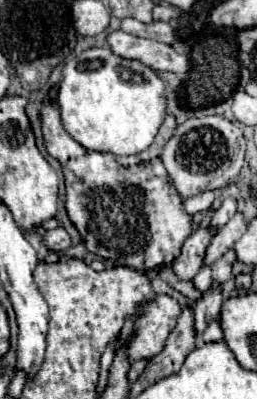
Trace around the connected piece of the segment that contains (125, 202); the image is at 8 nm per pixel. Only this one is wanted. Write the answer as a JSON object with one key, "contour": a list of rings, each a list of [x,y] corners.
{"contour":[[[43,102],[41,106],[41,132],[49,156],[57,158],[63,166],[67,188],[65,208],[75,228],[81,232],[89,252],[97,254],[111,266],[127,266],[133,270],[149,270],[157,268],[159,264],[171,264],[179,256],[181,244],[191,234],[191,216],[183,212],[183,200],[173,188],[173,182],[159,158],[141,162],[137,166],[121,166],[113,154],[83,148],[65,132],[59,118],[59,108],[53,102]]]}

